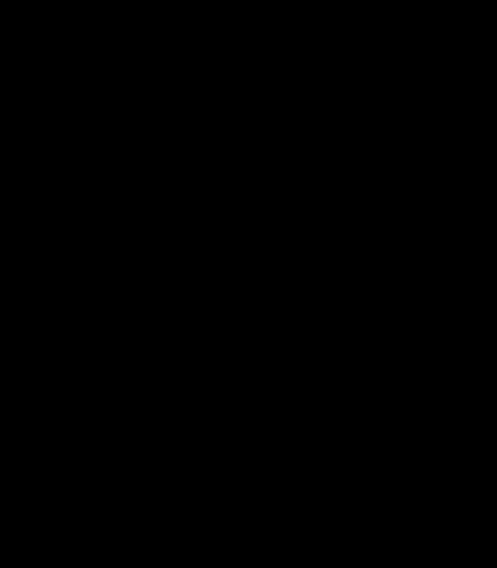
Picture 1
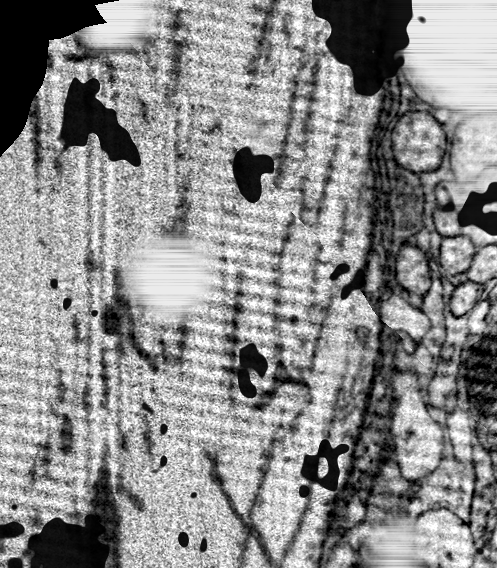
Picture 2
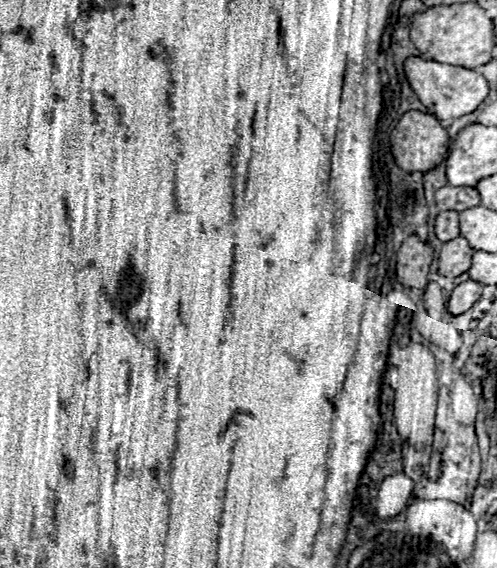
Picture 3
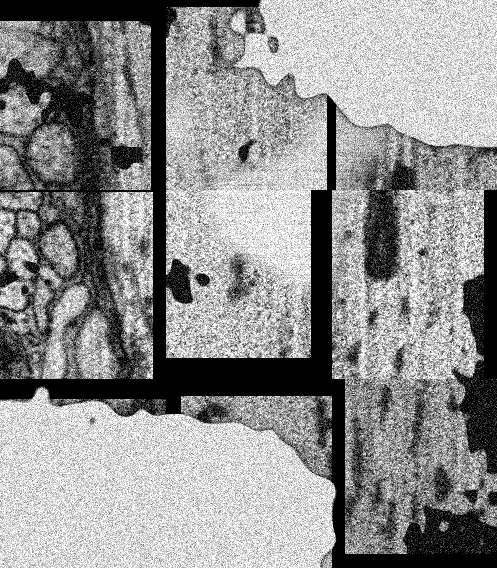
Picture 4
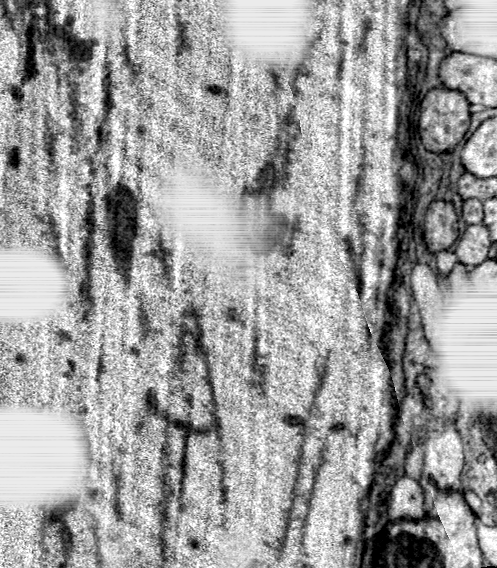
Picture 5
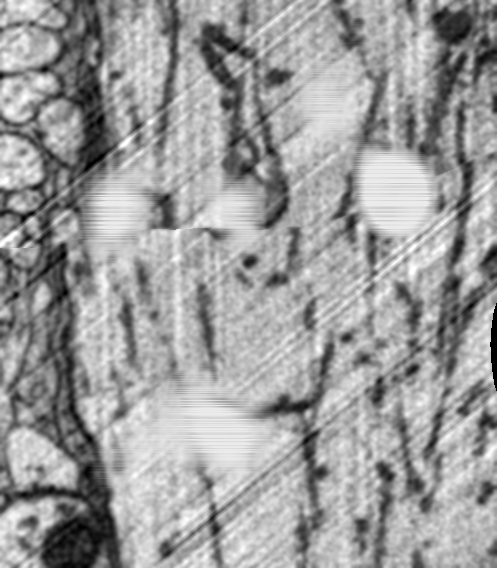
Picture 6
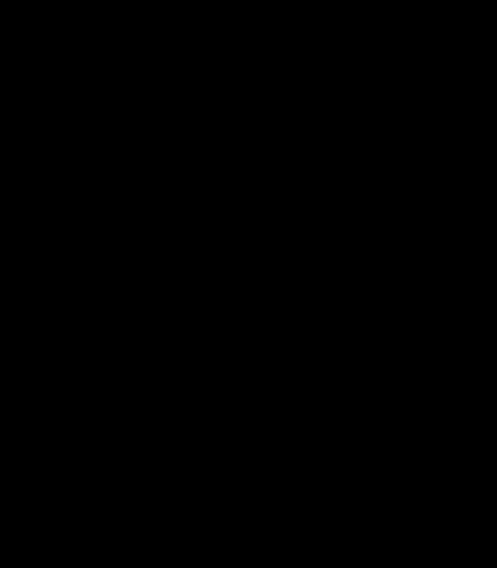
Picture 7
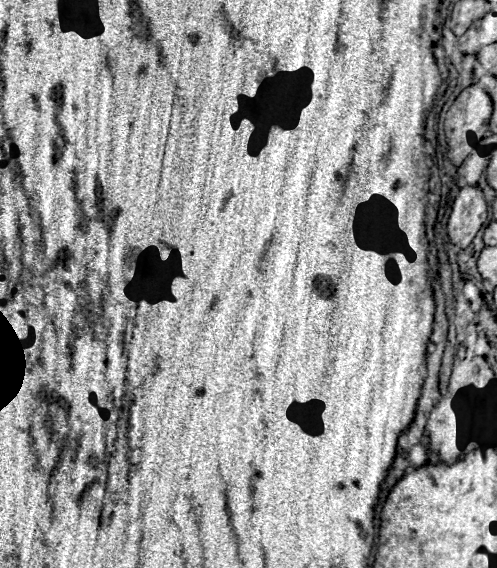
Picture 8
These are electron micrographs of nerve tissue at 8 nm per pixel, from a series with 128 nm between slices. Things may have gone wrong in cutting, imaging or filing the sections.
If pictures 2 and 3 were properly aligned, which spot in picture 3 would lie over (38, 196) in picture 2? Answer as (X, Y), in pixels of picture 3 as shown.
(44, 191)

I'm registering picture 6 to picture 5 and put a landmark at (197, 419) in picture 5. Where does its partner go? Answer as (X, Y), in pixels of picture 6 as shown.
(283, 404)

